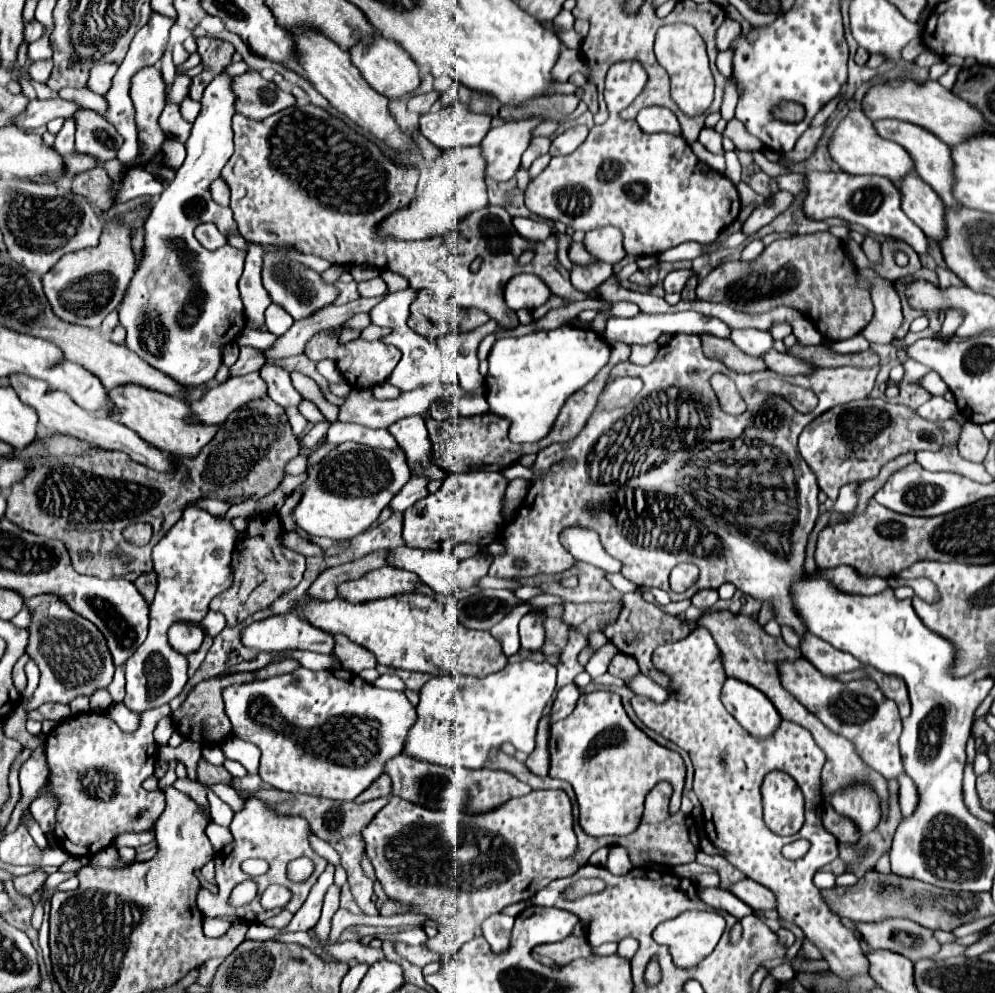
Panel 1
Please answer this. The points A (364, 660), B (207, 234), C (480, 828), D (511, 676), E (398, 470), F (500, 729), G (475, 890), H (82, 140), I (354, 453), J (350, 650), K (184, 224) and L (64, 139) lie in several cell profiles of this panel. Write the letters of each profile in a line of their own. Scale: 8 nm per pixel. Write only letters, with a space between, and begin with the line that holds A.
A J
B
C G
D F
E I
H
K
L

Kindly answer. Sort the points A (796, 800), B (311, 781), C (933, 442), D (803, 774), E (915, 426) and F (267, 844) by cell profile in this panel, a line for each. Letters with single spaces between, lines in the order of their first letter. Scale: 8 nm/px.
A
B
C E
D
F

